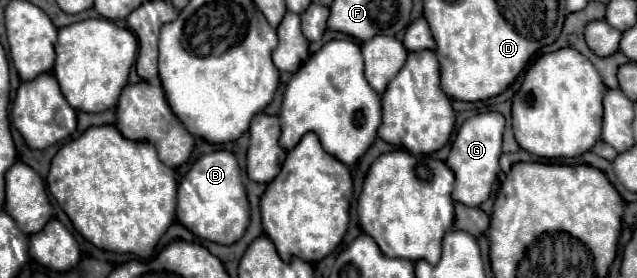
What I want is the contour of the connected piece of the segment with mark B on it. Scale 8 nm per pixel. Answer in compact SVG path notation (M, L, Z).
M230 151L202 155L184 175L178 187L176 219L196 237L220 245L232 245L244 235L250 223L250 205L242 185L242 171Z

